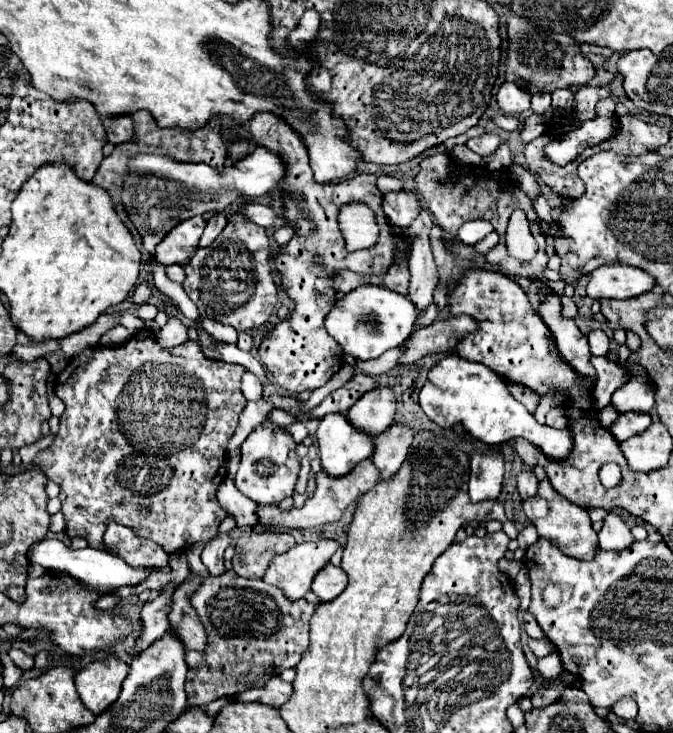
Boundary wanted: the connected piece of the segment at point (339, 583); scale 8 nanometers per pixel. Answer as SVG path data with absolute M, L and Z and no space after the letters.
M326 564L314 578L312 582L312 592L322 600L334 600L344 588L346 588L346 578L348 574L344 574L344 570L340 566L332 566Z

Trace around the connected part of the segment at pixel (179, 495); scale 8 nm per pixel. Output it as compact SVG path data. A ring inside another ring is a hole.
M148 330L138 332L136 336L128 338L120 346L110 346L110 348L94 346L94 348L86 348L80 354L72 356L68 366L56 376L56 382L54 382L56 394L66 404L66 410L60 416L60 430L58 430L54 442L46 450L38 452L38 456L32 462L32 466L40 466L46 472L46 476L60 486L62 514L66 518L66 534L72 536L72 538L74 536L86 536L88 544L92 548L104 548L102 536L106 532L108 522L118 522L118 524L124 524L124 526L132 526L138 536L150 538L150 540L158 542L168 554L188 550L196 542L212 540L216 536L218 524L226 518L226 512L220 508L220 504L216 500L216 488L226 478L226 448L228 448L228 440L236 432L240 412L244 410L244 406L248 402L244 398L242 390L240 390L240 378L242 378L244 372L246 372L246 368L240 366L240 364L228 364L228 362L222 362L222 360L206 358L202 354L200 344L194 342L194 340L188 340L188 342L180 344L174 350L164 350L164 348L158 346L158 342L154 340L154 336ZM140 506L150 508L150 514L144 516L142 512L138 512Z

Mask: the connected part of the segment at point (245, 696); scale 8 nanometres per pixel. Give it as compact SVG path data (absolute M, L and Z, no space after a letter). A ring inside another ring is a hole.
M276 676L268 684L264 684L264 688L240 692L238 696L234 696L232 702L262 702L262 704L280 708L290 698L290 694L292 694L292 684L288 684L280 676Z

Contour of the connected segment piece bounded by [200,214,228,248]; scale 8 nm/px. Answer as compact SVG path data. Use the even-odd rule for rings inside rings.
M214 214L212 218L208 218L208 222L206 222L206 230L204 230L202 238L200 238L200 246L204 248L204 246L212 244L212 242L216 240L216 236L224 230L226 222L228 222L226 214Z

